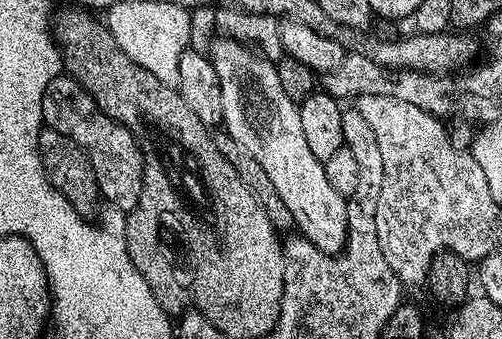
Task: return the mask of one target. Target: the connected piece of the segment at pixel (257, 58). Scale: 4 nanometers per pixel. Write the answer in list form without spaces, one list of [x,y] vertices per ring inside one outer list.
[[[217,34],[210,42],[208,57],[213,61],[215,74],[219,74],[219,90],[223,94],[221,103],[221,124],[224,131],[228,132],[259,166],[271,178],[275,186],[275,194],[283,198],[283,206],[291,210],[296,231],[304,239],[310,240],[319,250],[330,254],[337,254],[345,247],[347,238],[347,200],[340,196],[327,182],[325,165],[307,146],[307,138],[303,134],[303,122],[299,122],[298,101],[287,98],[283,86],[279,83],[276,63],[262,56],[260,52],[252,49],[247,44],[241,44],[230,36]]]

